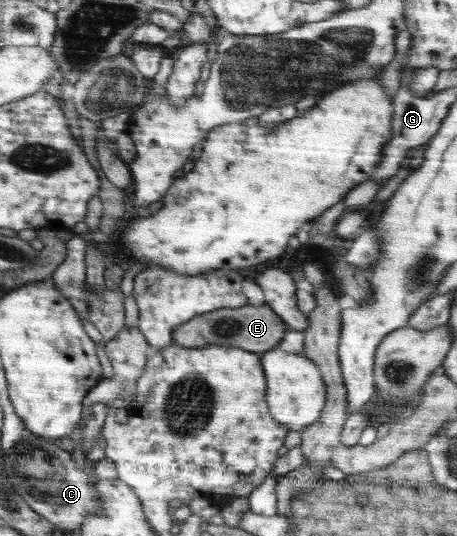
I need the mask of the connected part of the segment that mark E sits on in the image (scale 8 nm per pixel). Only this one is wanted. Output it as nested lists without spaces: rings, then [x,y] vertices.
[[[268,303],[253,306],[246,304],[238,308],[221,308],[209,313],[198,315],[172,332],[172,344],[178,343],[184,348],[218,345],[223,347],[238,347],[250,352],[265,353],[276,348],[284,336],[288,326],[272,311]]]

